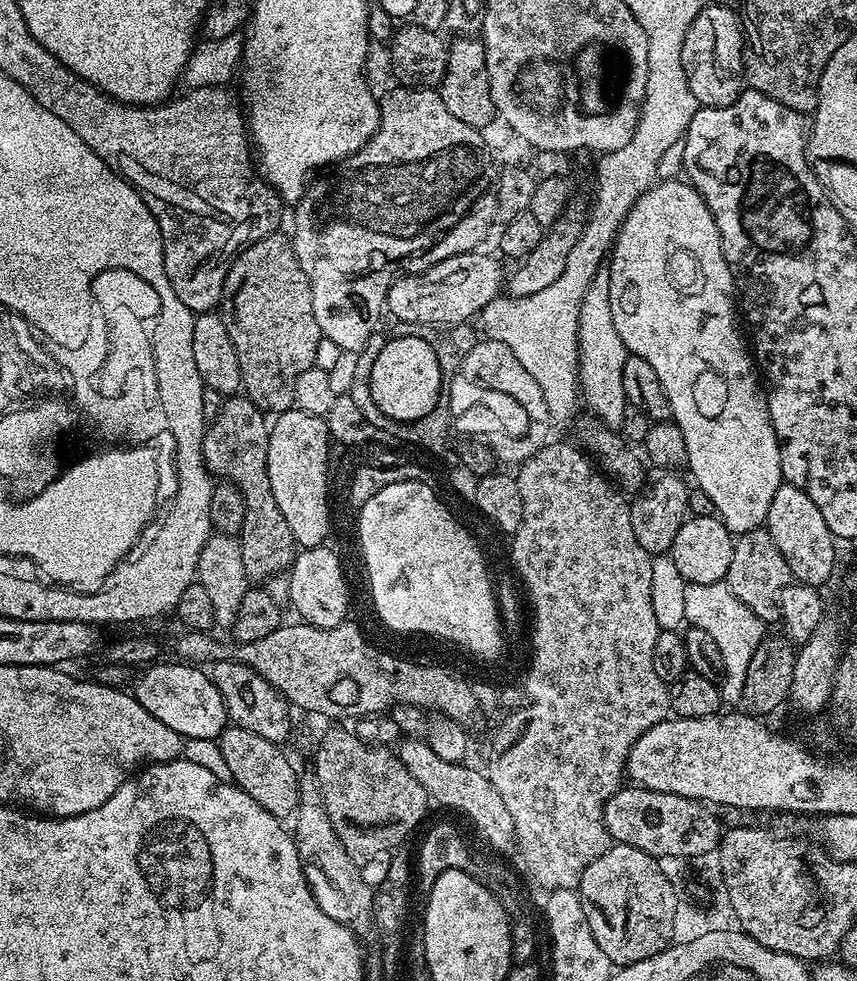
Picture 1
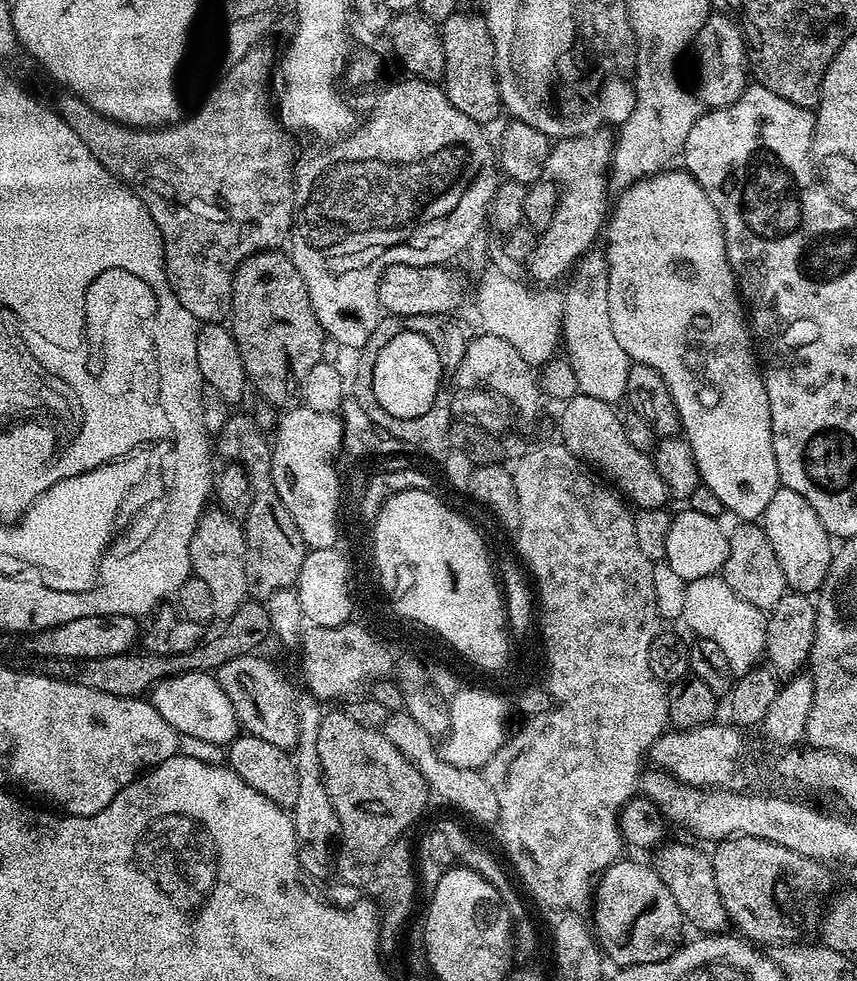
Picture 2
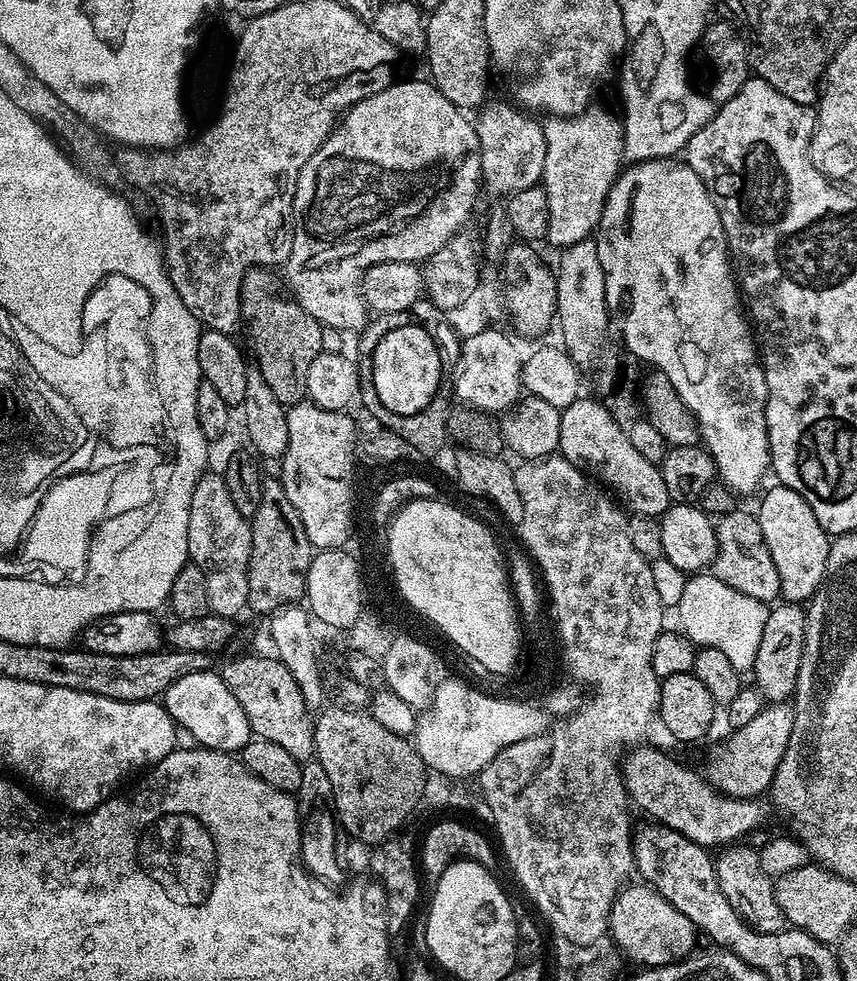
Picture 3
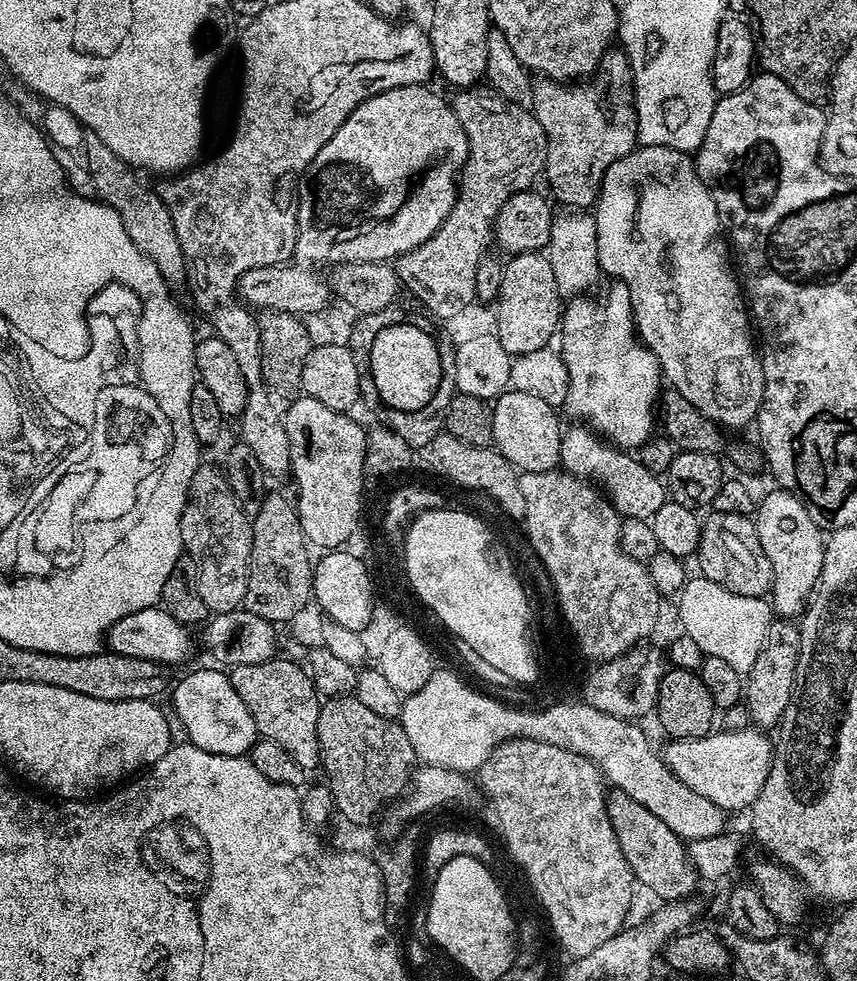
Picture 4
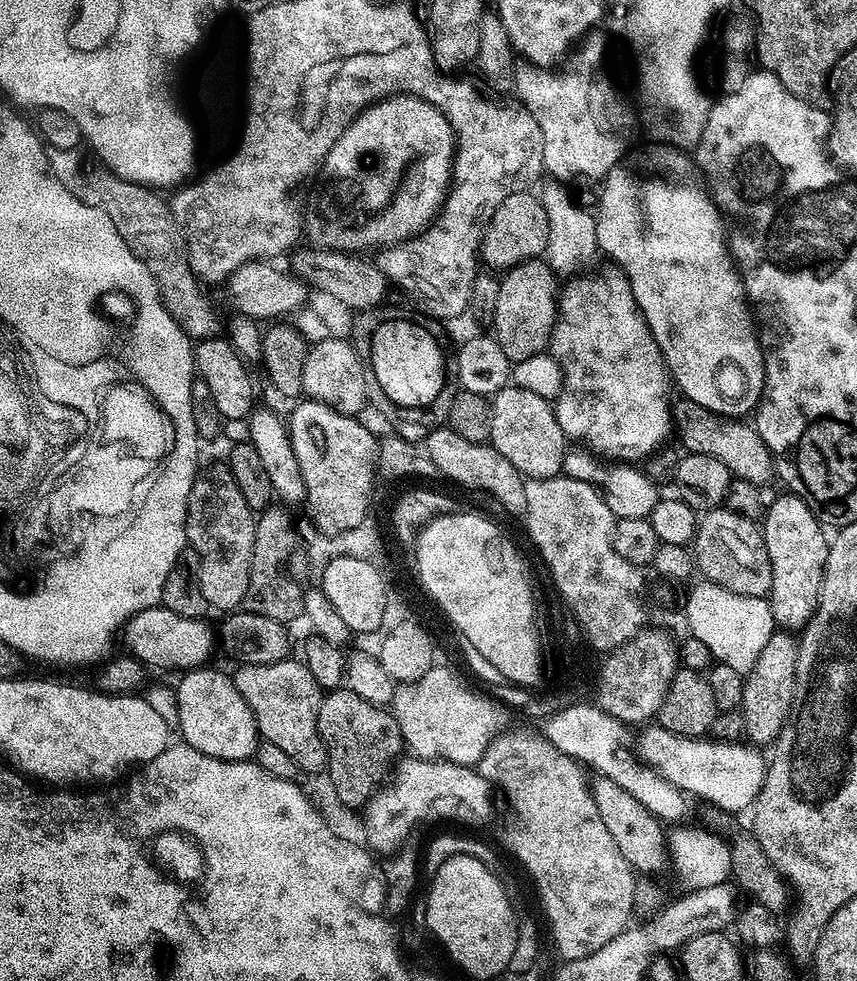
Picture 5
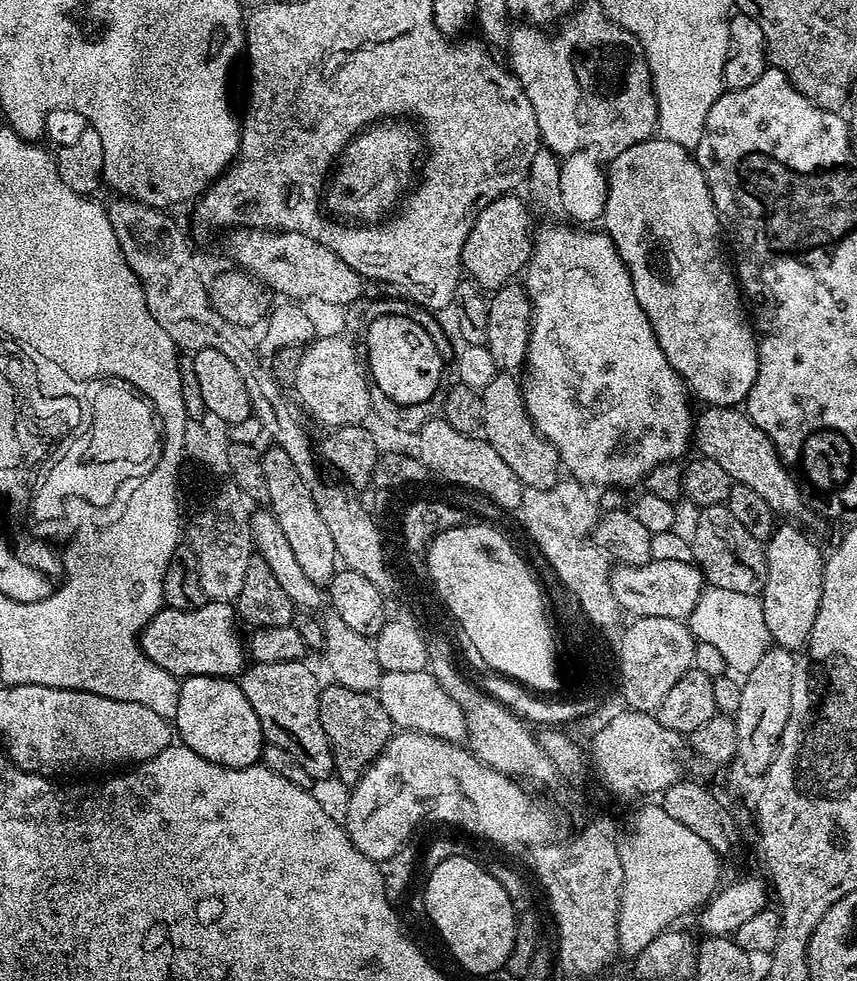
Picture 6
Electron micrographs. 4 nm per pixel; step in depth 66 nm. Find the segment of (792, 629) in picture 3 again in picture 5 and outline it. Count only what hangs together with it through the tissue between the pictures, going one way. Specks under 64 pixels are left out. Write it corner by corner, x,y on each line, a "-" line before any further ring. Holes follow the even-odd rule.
777,630
772,633
770,642
766,642
762,654
758,654
758,662
754,662
754,666
746,673
739,711
744,713
744,736
753,745
771,745
784,729
792,710
799,653
797,637
791,631

